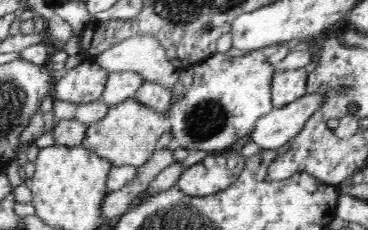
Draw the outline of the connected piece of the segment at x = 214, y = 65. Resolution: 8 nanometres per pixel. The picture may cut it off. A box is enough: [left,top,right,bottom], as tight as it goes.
[166,49,275,153]

